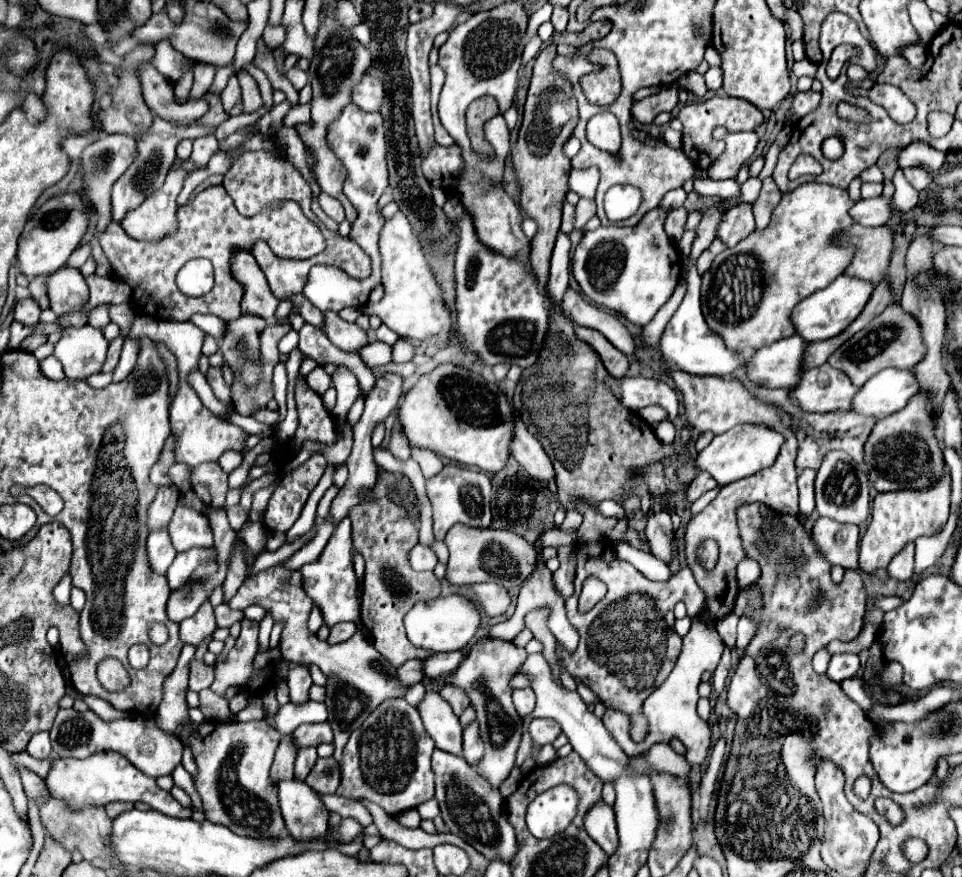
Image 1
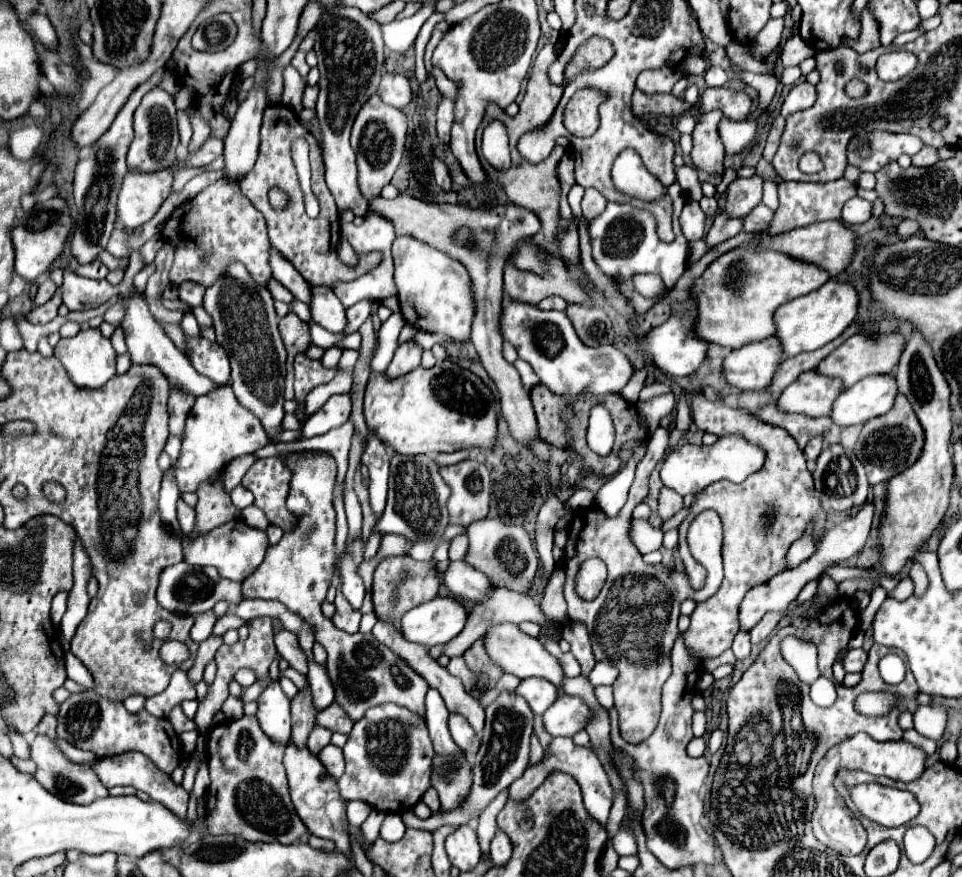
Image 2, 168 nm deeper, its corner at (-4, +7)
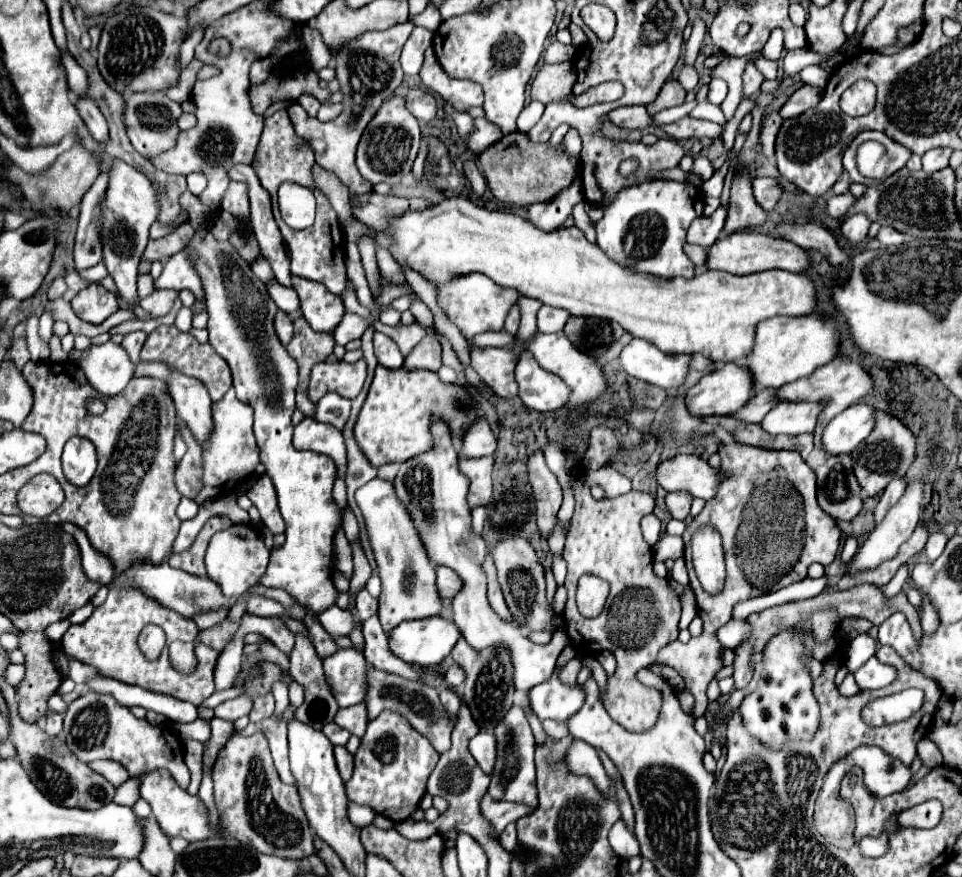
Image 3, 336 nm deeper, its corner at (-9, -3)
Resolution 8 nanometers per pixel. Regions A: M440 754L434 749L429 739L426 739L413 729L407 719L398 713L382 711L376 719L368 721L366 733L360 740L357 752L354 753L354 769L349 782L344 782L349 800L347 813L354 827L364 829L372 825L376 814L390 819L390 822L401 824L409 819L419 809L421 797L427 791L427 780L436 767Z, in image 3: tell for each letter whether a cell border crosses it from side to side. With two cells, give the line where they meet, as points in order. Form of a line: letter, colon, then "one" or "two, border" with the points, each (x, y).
A: two, border (349, 802), (369, 806), (376, 813)

